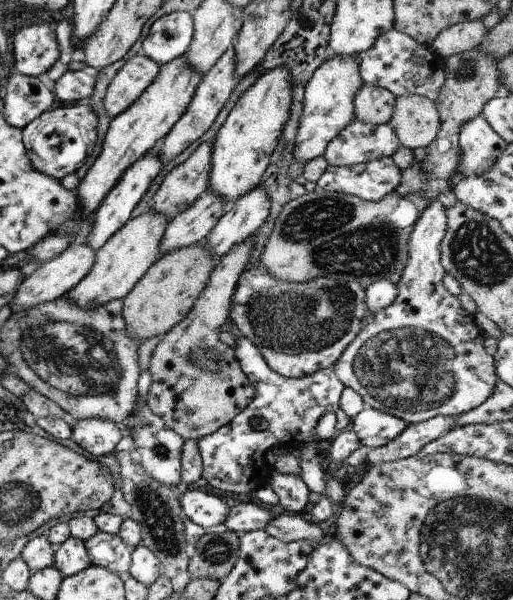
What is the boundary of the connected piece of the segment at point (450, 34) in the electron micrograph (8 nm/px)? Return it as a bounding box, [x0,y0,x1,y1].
[428,21,486,59]

